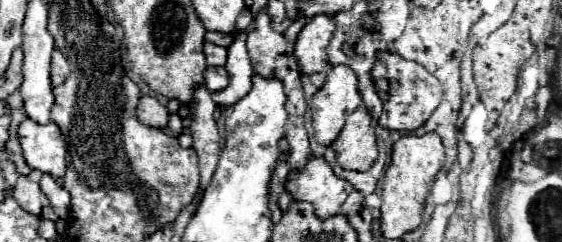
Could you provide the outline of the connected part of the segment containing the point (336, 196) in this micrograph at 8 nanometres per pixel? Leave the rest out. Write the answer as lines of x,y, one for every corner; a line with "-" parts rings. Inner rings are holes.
309,158
303,170
287,176
285,188
293,200
305,200
313,204
319,218
331,218
339,214
341,204
351,194
351,184
333,174
331,166
323,158

